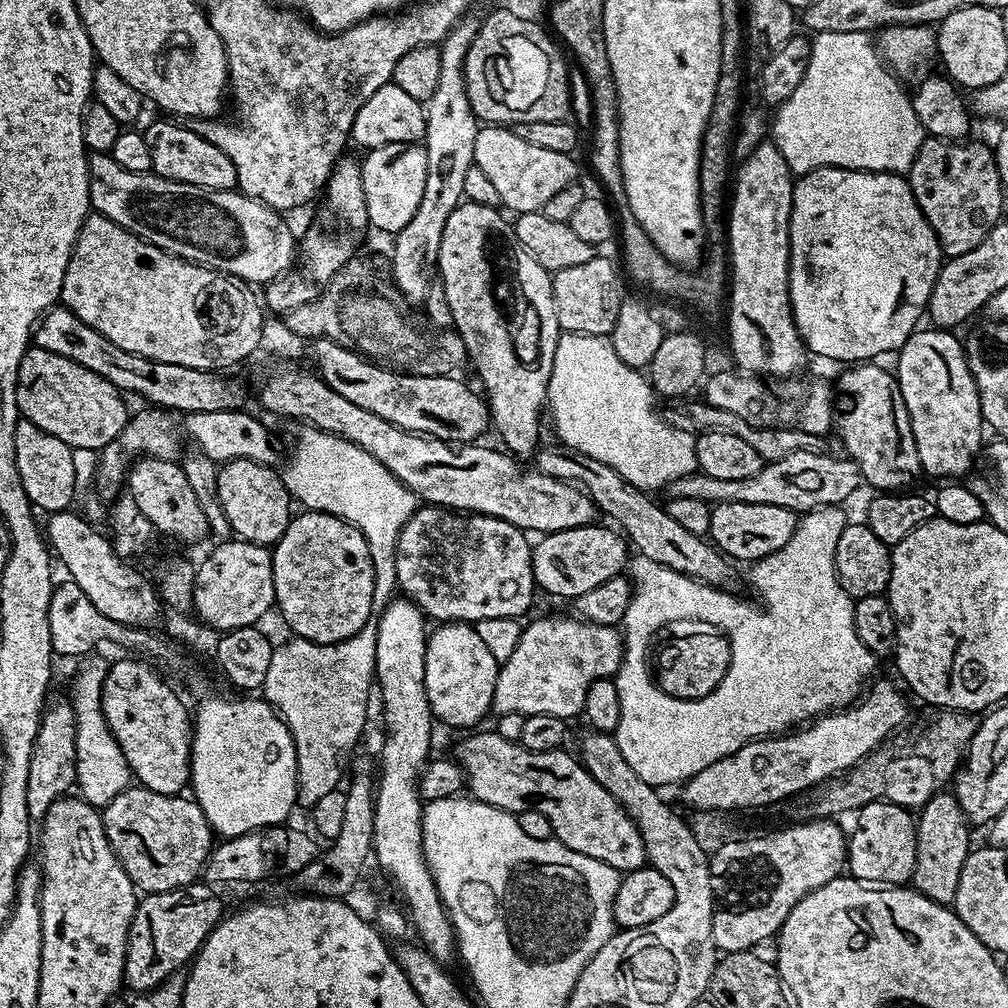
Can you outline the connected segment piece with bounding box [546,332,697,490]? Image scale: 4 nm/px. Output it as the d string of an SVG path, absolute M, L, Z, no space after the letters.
M573 332L561 335L558 350L554 350L554 370L548 383L546 404L550 412L552 408L552 420L563 447L598 458L598 462L606 462L635 488L667 489L674 478L697 471L696 436L668 424L660 412L656 413L656 400L658 396L651 383L637 369L623 364L609 337Z

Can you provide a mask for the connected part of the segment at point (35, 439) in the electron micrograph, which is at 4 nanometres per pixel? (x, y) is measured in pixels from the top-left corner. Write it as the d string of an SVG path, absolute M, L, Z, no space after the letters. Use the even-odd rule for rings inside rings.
M25 419L17 423L14 446L18 474L22 478L22 490L26 490L33 509L40 511L41 508L44 514L71 509L72 499L78 495L74 476L73 448L62 442L62 438L54 438L54 434L46 434L46 430L34 426Z

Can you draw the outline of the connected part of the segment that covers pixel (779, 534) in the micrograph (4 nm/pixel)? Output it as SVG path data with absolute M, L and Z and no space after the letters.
M726 502L712 508L708 536L725 556L733 561L759 562L770 554L782 550L786 542L796 533L797 513L786 510L786 506L758 506L755 502Z

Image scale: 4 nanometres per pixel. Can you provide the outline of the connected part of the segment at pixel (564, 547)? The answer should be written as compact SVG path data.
M596 527L550 532L535 541L532 569L537 589L541 593L549 592L552 596L575 598L586 594L586 590L594 590L594 586L606 582L606 578L614 578L625 571L630 560L629 541L619 531L616 533L608 528Z

